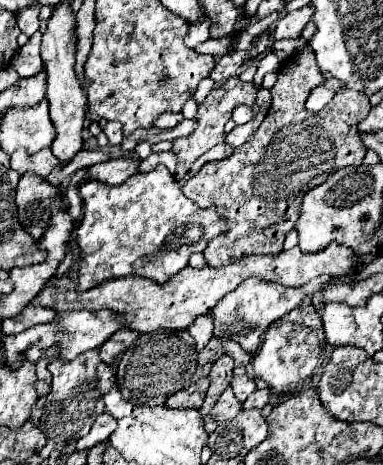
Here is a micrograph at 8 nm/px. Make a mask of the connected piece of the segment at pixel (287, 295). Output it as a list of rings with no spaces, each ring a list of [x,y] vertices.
[[[248,277],[242,285],[238,285],[238,289],[234,289],[222,301],[218,301],[218,305],[210,311],[210,317],[214,319],[214,325],[234,325],[234,329],[230,329],[230,339],[240,343],[242,349],[246,349],[248,353],[254,353],[258,349],[268,325],[282,319],[292,309],[300,307],[316,291],[322,291],[330,281],[332,281],[332,277],[318,277],[314,281],[308,281],[302,287],[290,289],[284,285],[274,285],[270,281],[262,281],[260,277]]]

